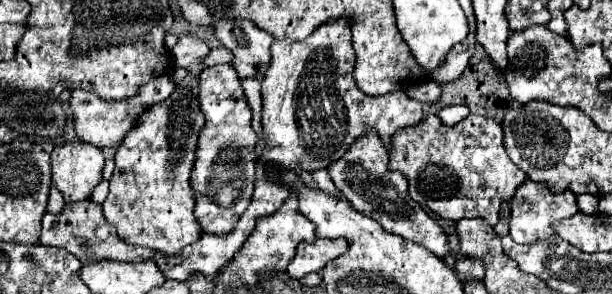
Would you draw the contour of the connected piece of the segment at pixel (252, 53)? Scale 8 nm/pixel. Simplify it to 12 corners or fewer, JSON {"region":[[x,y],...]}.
{"region":[[244,19],[214,29],[240,79],[264,81],[272,35]]}

